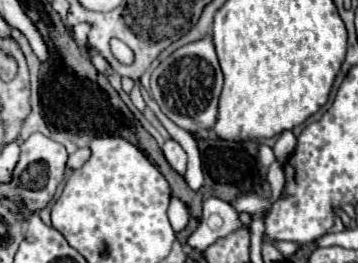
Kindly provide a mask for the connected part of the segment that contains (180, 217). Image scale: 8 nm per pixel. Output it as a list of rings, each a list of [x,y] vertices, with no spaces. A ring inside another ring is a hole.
[[[172,198],[170,200],[170,208],[168,208],[168,218],[170,218],[172,228],[176,232],[180,232],[188,224],[188,220],[190,220],[190,214],[188,214],[186,204],[182,200],[178,200],[178,198]]]

